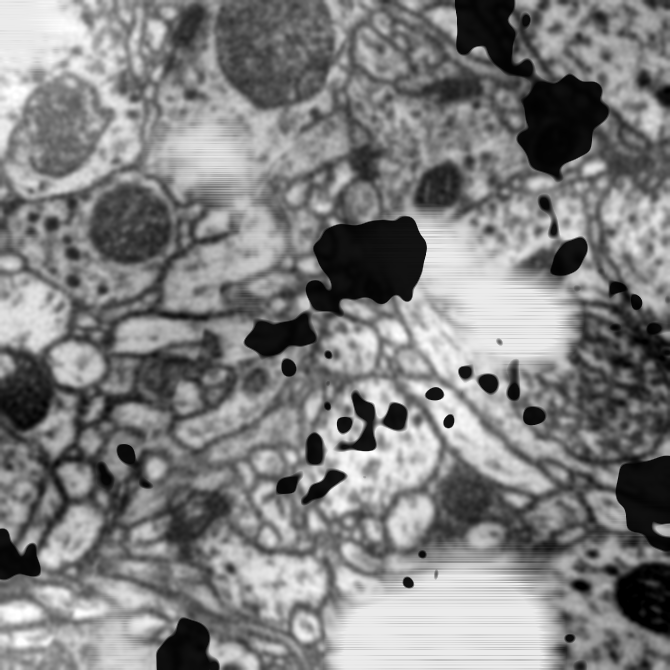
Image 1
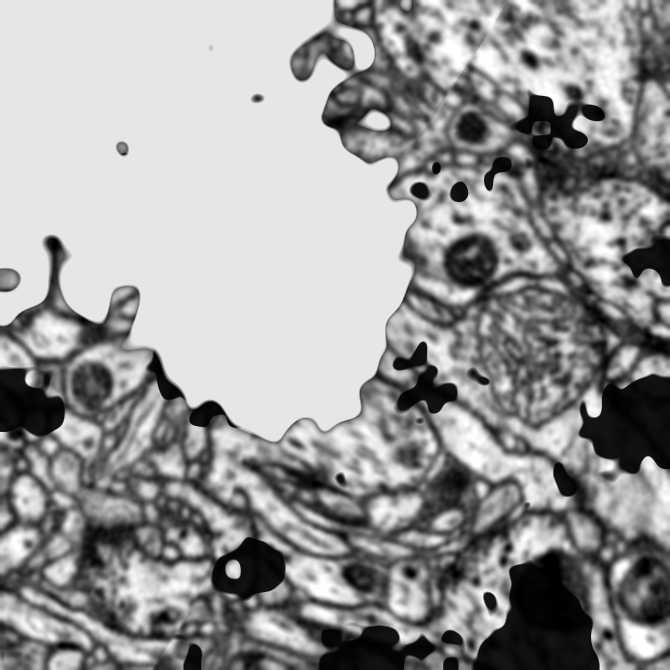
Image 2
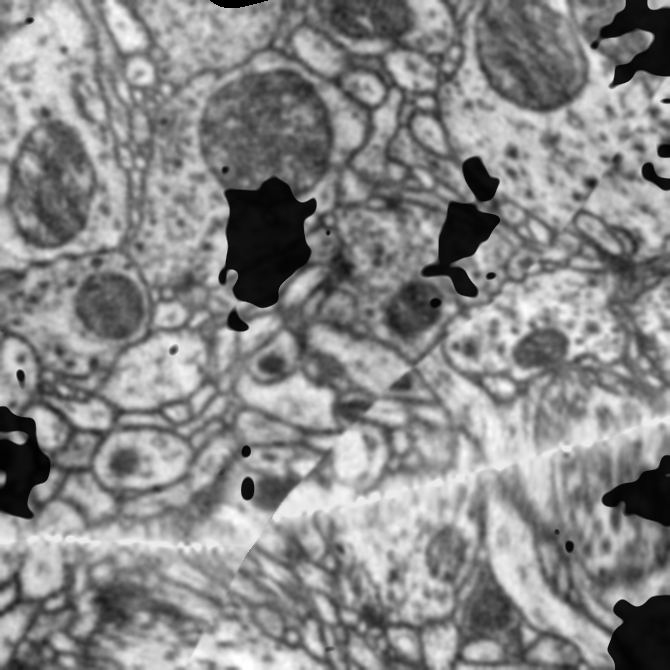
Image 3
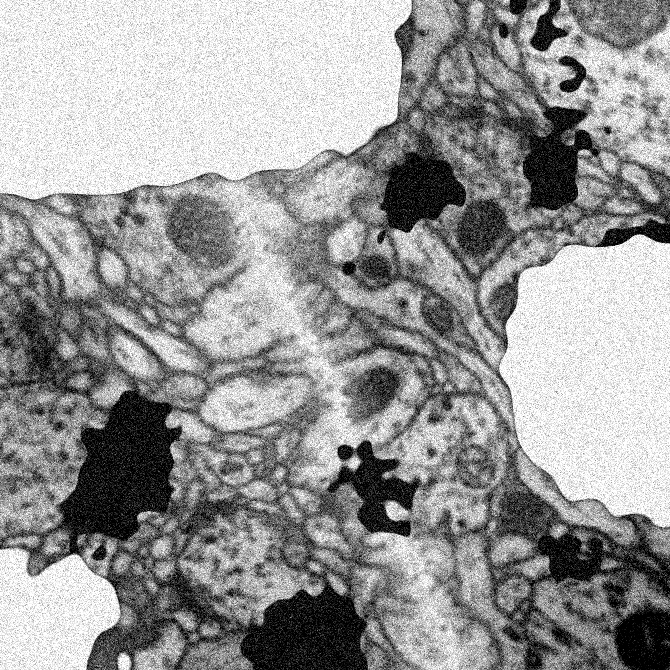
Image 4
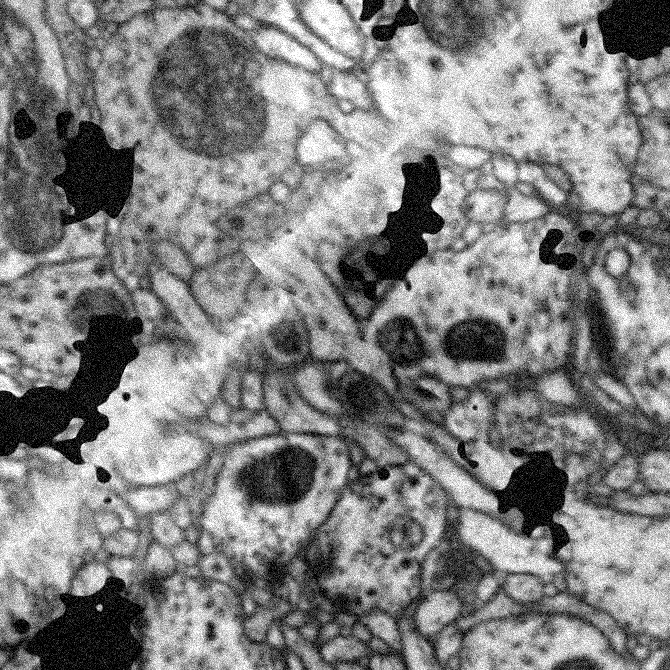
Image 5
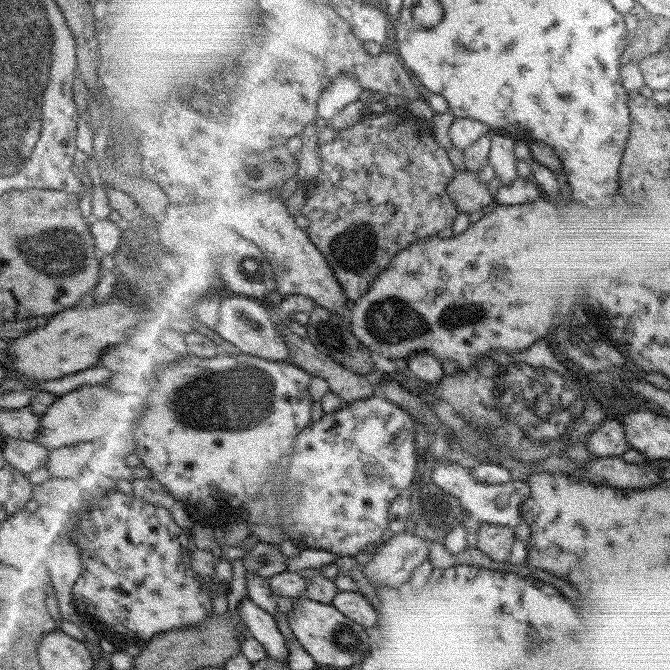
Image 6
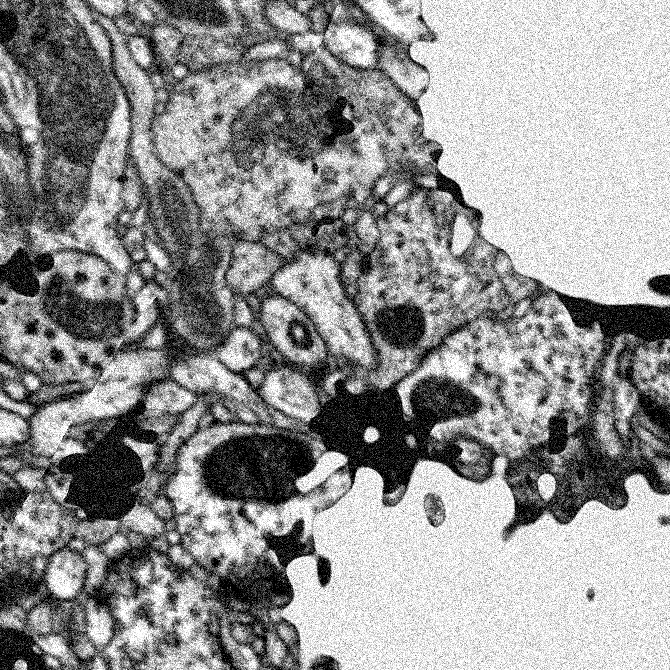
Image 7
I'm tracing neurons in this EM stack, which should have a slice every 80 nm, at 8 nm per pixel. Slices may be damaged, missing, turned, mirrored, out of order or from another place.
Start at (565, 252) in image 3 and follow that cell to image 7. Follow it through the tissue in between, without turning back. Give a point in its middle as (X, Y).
(516, 281)

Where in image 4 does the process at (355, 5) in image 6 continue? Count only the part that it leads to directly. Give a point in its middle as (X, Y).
(503, 43)

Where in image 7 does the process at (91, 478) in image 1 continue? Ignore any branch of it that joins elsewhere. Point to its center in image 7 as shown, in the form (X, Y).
(67, 576)

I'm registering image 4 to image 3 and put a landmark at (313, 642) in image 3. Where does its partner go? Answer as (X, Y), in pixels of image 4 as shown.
(331, 568)

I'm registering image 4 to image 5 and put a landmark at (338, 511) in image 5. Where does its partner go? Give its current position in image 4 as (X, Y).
(413, 433)

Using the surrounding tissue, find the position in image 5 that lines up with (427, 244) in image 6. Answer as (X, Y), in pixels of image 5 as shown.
(437, 261)

